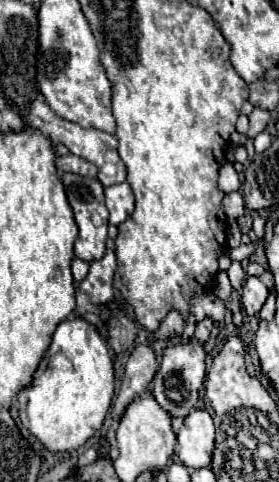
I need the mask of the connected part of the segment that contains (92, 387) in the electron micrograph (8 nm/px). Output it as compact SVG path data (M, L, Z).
M74 316L58 324L32 386L18 394L20 420L48 450L74 452L102 428L112 396L114 362L108 344L94 324Z

